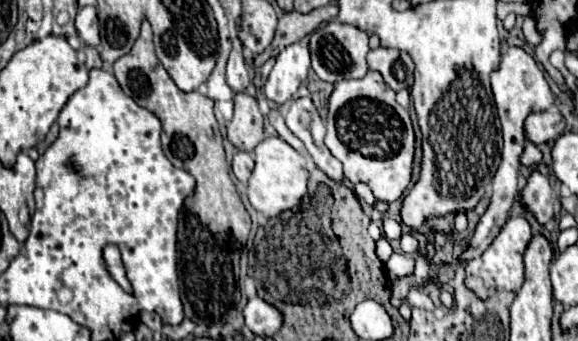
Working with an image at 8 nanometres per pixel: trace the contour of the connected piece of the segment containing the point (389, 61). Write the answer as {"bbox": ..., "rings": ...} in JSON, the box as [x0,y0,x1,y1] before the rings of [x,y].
{"bbox":[367,47,411,91],"rings":[[[379,47],[375,51],[369,51],[367,55],[367,63],[369,63],[369,69],[373,71],[379,71],[385,79],[385,83],[399,91],[399,89],[411,89],[411,85],[407,85],[407,81],[399,81],[395,77],[395,65],[399,63],[401,59],[401,51],[399,49],[385,49],[385,47]]]}

